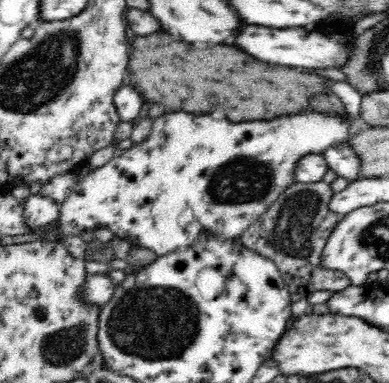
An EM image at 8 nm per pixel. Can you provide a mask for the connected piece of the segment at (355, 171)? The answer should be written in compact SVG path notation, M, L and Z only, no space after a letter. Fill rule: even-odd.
M347 140L328 148L322 155L328 162L329 168L333 169L338 176L346 178L349 183L362 178L361 159Z

